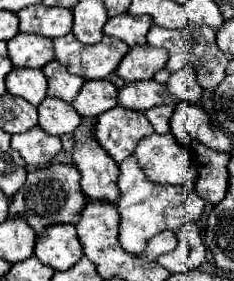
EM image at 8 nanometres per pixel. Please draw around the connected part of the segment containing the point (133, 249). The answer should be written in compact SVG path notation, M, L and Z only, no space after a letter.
M133 157L125 159L121 165L121 175L119 175L119 189L121 189L121 199L117 201L117 211L121 215L121 227L119 227L119 243L121 247L135 255L141 257L145 253L147 241L161 233L161 231L177 231L183 223L187 223L185 219L185 209L183 209L183 201L187 197L187 189L183 185L153 185L141 171L141 167L137 167L137 161Z

